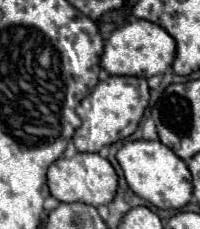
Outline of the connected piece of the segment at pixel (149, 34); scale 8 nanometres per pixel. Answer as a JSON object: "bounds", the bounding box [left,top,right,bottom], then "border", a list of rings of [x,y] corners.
{"bounds":[101,19,175,77],"border":[[[137,19],[125,27],[119,27],[111,33],[105,53],[101,57],[101,67],[109,75],[135,75],[135,77],[153,77],[165,73],[175,59],[175,39],[157,23]]]}

